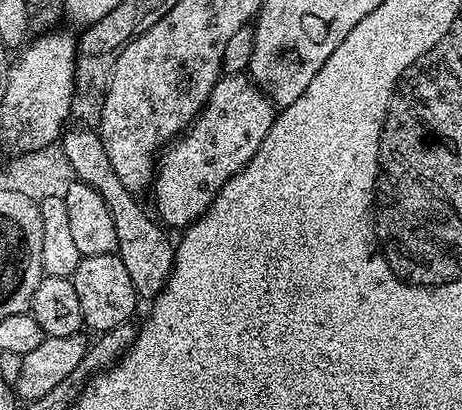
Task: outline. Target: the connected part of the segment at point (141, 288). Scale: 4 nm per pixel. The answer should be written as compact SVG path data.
M72 129L62 135L60 141L66 158L73 166L74 177L84 184L89 184L107 202L111 216L115 223L118 256L127 272L131 275L132 285L135 286L140 299L151 300L161 292L170 270L173 269L173 253L175 251L172 241L164 236L164 229L137 204L136 195L120 181L119 176L111 169L111 162L107 158L102 140L95 134L80 134Z

